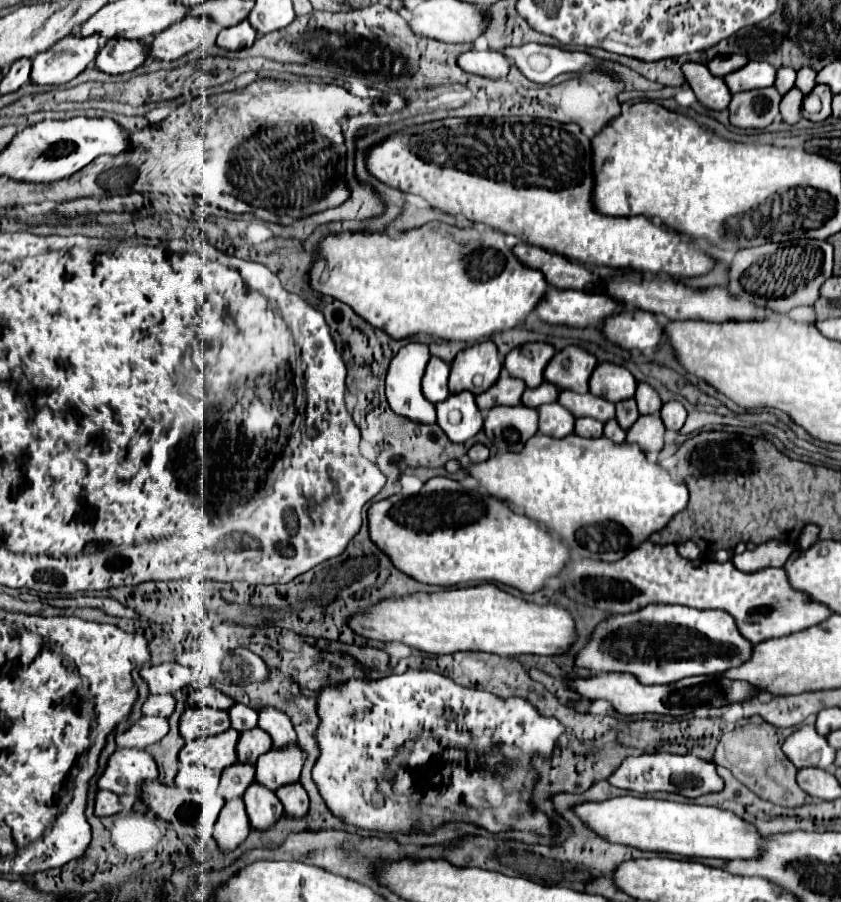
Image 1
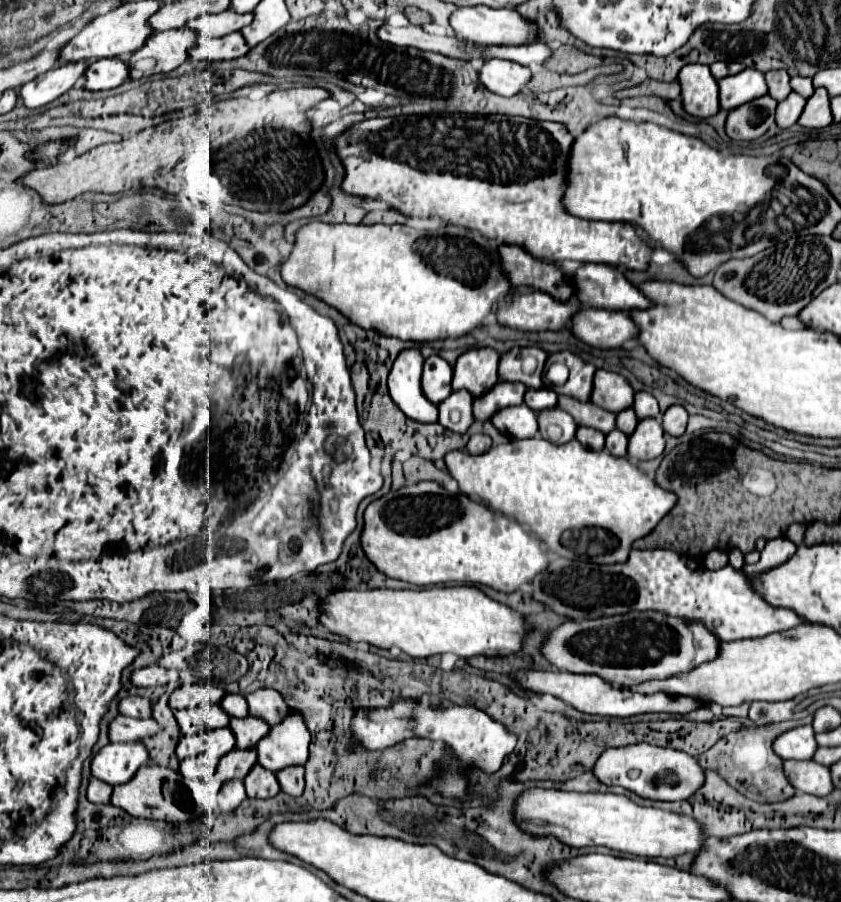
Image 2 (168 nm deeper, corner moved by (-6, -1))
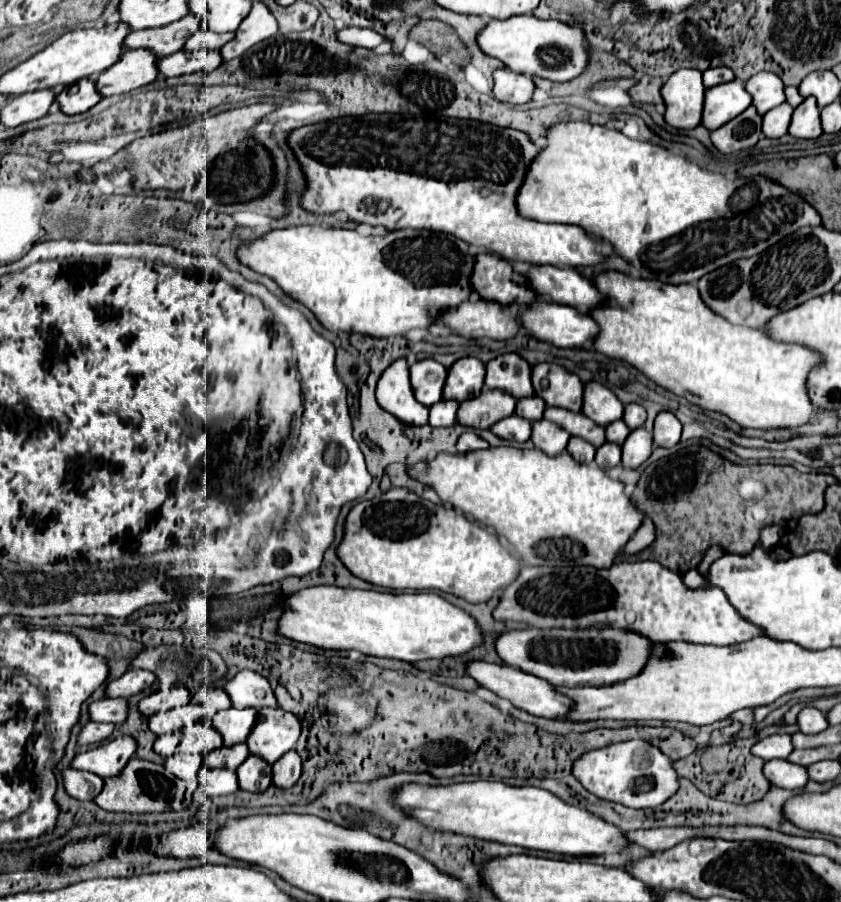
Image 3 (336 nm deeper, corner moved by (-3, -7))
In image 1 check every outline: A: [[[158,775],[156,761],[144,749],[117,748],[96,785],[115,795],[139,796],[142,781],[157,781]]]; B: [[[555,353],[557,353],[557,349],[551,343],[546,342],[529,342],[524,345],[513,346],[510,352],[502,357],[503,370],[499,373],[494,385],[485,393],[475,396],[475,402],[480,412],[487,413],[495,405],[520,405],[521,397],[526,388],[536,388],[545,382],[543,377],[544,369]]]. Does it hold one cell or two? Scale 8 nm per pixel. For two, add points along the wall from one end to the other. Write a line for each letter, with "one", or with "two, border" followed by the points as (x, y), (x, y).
A: one
B: two, border (503, 370), (520, 379), (526, 387)

